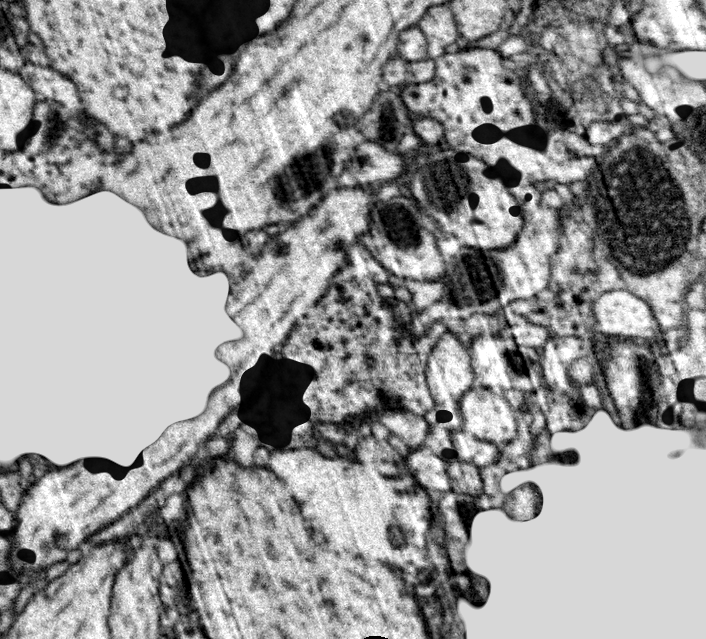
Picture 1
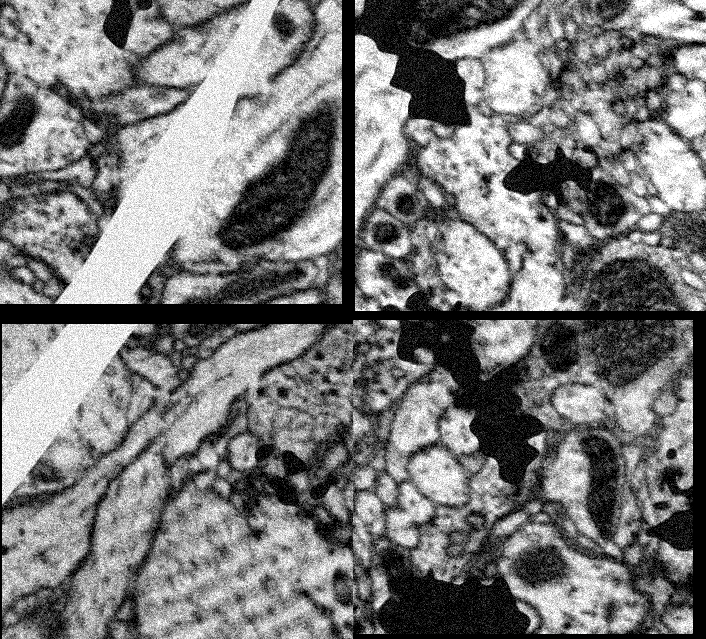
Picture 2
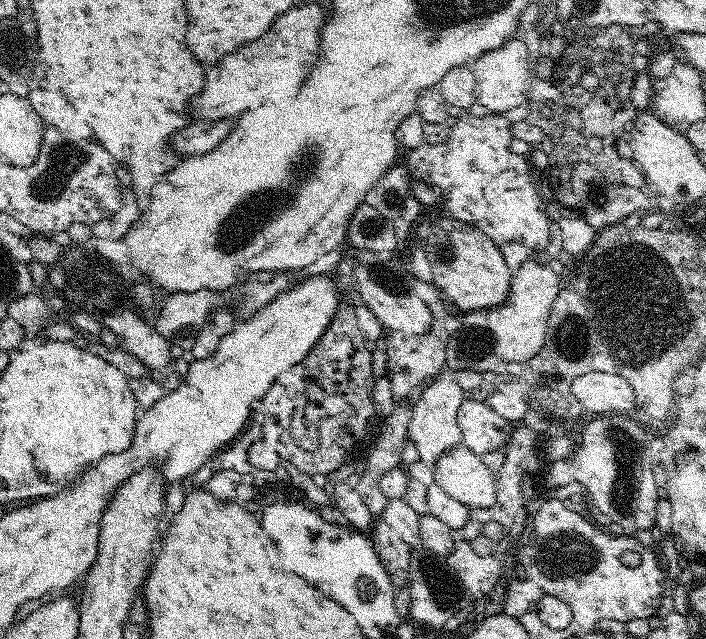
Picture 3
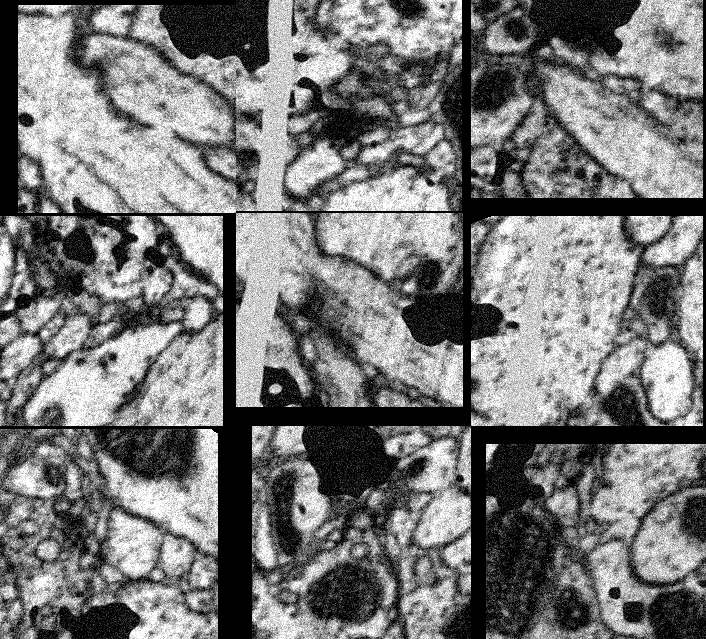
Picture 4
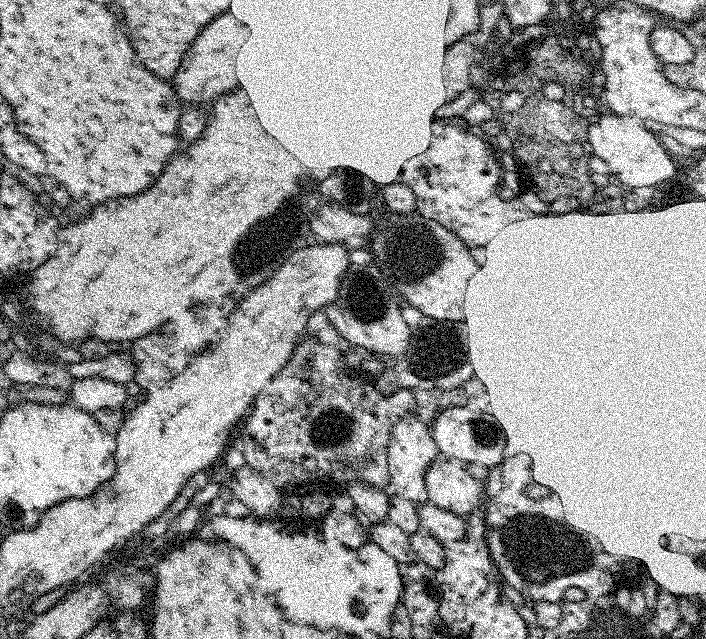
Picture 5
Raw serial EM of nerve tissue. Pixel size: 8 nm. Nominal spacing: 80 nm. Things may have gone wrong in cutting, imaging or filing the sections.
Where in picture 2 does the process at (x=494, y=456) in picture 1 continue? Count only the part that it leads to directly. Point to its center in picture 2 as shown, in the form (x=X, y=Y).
(x=421, y=511)

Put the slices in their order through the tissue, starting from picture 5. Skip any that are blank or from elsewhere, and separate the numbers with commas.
5, 1, 4, 3, 2

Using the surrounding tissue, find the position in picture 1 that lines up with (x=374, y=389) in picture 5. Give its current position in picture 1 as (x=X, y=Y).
(x=414, y=323)

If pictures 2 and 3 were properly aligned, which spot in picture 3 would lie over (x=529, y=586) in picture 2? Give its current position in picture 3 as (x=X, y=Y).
(x=557, y=576)

